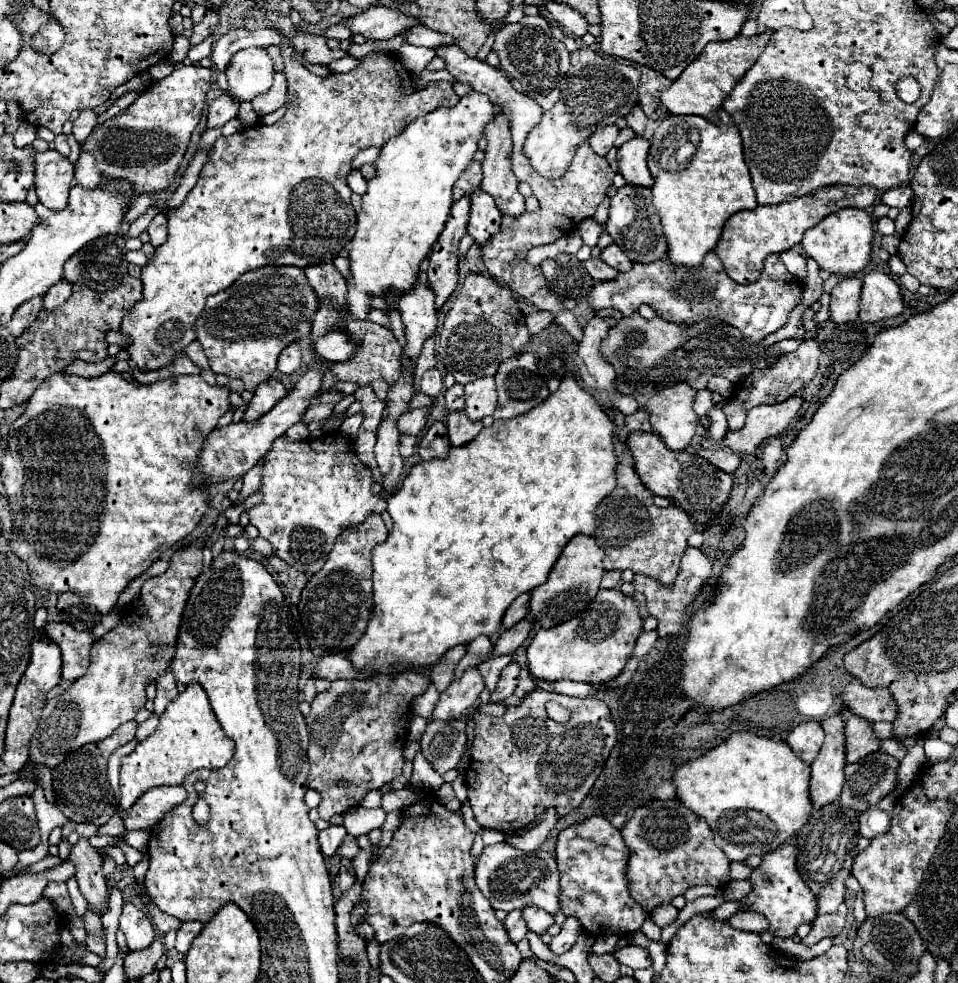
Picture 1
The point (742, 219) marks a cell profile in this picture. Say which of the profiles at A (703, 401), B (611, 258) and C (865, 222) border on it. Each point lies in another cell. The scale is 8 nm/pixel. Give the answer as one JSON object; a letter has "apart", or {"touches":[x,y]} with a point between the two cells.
{"A":"apart","B":"apart","C":{"touches":[830,214]}}

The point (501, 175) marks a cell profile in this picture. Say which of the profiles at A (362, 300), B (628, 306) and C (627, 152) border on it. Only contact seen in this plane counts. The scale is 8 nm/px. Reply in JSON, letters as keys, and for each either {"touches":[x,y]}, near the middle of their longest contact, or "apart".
{"A":{"touches":[486,124]},"B":"apart","C":"apart"}

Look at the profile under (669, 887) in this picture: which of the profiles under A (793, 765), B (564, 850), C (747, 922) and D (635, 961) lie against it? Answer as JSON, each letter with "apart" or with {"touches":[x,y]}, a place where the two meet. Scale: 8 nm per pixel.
{"A":{"touches":[707,826]},"B":{"touches":[627,875]},"C":"apart","D":"apart"}

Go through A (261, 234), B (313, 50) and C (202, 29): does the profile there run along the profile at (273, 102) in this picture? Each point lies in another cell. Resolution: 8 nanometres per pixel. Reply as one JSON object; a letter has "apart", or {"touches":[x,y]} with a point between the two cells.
{"A":{"touches":[286,86]},"B":"apart","C":"apart"}

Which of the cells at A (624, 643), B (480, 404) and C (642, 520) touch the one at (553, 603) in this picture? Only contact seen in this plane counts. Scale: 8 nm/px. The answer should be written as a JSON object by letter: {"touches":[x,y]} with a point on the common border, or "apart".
{"A":{"touches":[574,616]},"B":"apart","C":{"touches":[602,549]}}

